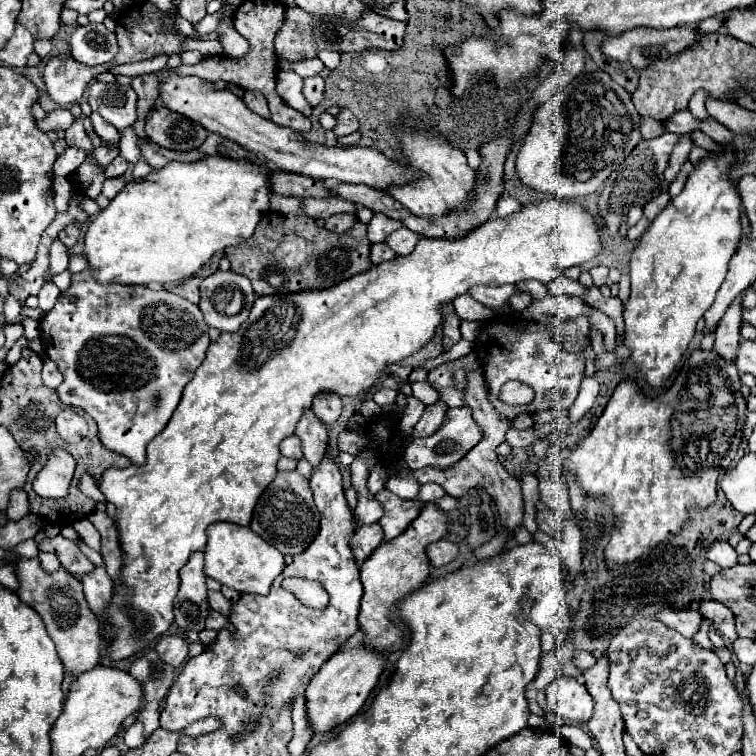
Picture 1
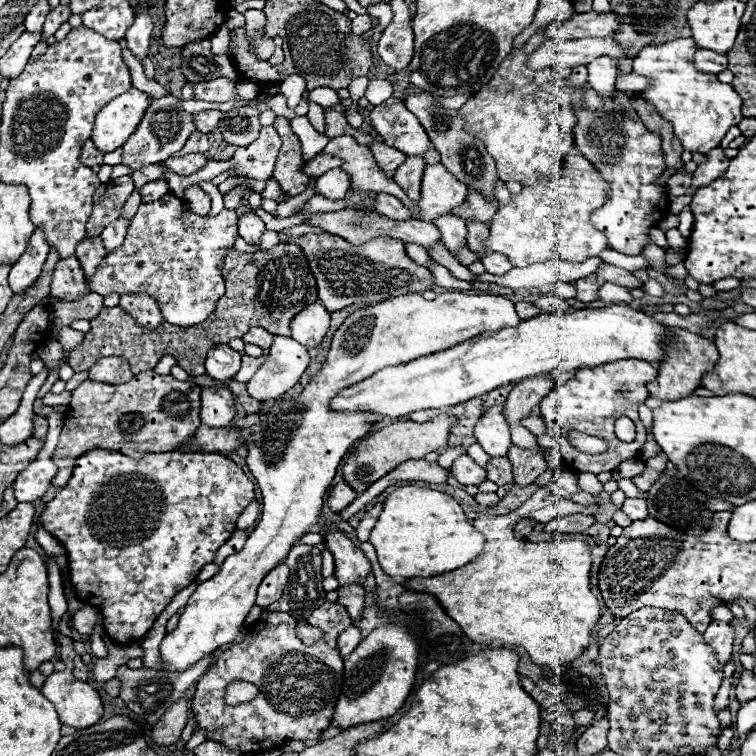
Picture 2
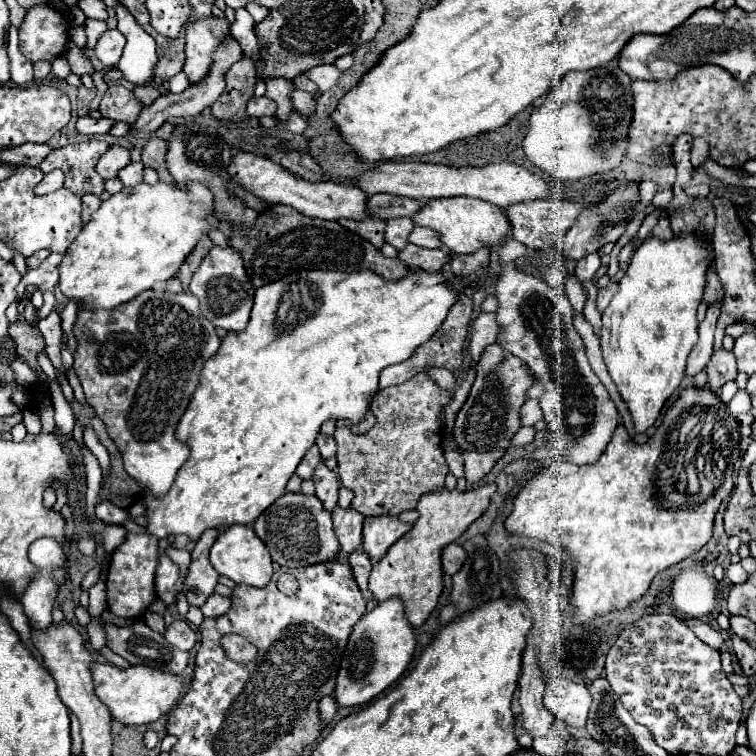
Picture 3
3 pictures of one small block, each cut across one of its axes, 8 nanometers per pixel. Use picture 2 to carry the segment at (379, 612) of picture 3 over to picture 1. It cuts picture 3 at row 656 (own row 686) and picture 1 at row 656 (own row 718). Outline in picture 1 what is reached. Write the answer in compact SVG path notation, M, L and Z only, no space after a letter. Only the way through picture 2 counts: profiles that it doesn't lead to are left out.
M362 646L336 652L328 662L324 662L324 666L306 686L306 718L310 730L314 734L328 734L332 728L352 718L364 706L368 694L376 686L378 676L384 670L384 662L384 656L374 654L372 650L366 650Z

